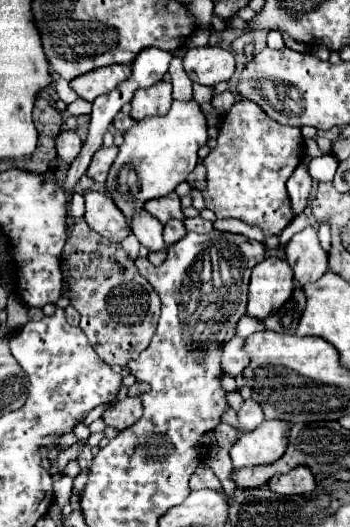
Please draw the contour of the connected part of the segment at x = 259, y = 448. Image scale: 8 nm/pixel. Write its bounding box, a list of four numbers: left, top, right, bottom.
[231,421,289,465]

